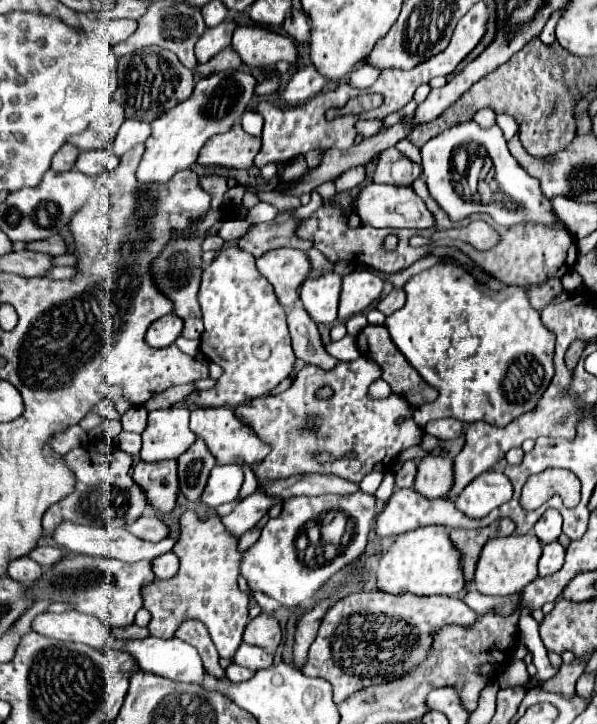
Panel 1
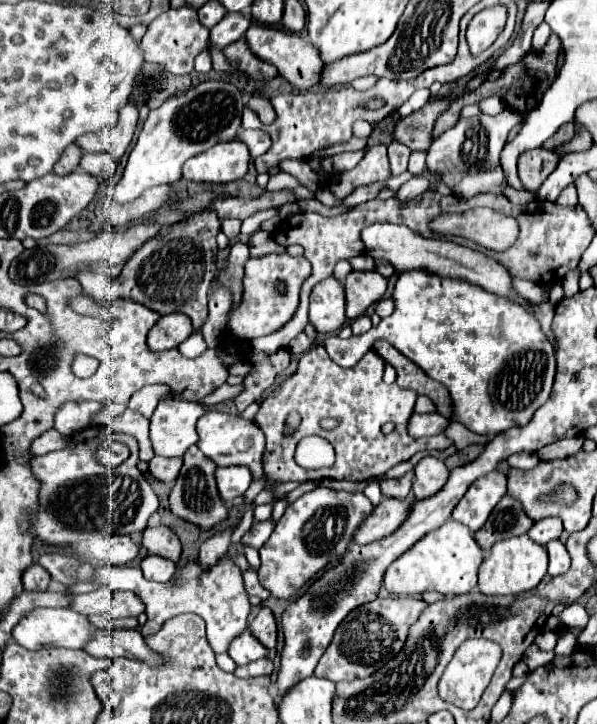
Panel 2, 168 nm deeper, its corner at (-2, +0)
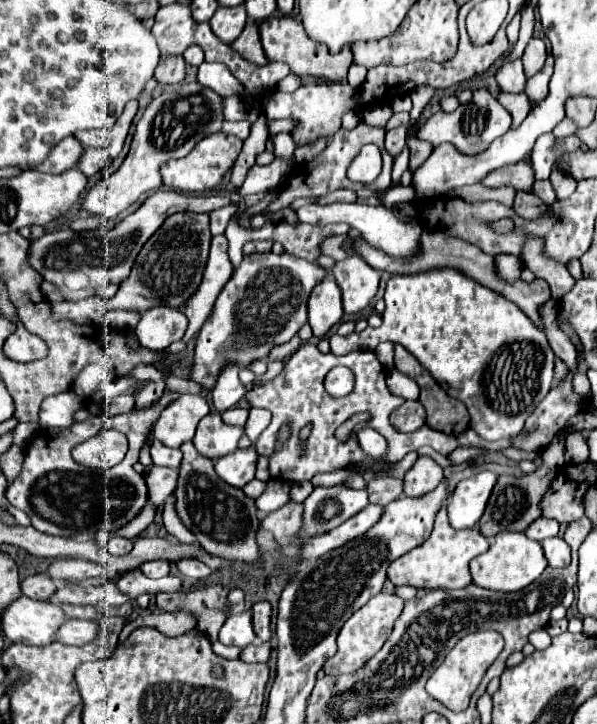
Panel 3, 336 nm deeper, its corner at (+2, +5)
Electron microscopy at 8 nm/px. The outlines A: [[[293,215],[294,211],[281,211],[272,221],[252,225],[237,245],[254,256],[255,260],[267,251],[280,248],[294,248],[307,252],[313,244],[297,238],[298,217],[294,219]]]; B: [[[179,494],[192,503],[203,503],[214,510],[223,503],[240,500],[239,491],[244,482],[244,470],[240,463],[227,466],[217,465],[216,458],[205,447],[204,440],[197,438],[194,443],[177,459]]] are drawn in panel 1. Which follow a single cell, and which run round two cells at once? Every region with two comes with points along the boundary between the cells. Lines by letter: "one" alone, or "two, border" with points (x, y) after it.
A: one
B: two, border (216, 464), (209, 472), (200, 497), (201, 501)

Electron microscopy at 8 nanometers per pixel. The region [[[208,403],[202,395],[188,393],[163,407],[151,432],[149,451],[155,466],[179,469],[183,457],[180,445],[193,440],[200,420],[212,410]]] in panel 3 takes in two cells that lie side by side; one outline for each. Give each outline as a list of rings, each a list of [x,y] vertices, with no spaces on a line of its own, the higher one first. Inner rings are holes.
[[[181,394],[180,398],[163,407],[159,417],[155,419],[151,437],[162,442],[162,445],[179,449],[184,442],[193,440],[200,420],[212,410],[208,403],[202,395]]]
[[[152,438],[149,451],[155,466],[179,469],[183,457],[181,450],[169,448]]]

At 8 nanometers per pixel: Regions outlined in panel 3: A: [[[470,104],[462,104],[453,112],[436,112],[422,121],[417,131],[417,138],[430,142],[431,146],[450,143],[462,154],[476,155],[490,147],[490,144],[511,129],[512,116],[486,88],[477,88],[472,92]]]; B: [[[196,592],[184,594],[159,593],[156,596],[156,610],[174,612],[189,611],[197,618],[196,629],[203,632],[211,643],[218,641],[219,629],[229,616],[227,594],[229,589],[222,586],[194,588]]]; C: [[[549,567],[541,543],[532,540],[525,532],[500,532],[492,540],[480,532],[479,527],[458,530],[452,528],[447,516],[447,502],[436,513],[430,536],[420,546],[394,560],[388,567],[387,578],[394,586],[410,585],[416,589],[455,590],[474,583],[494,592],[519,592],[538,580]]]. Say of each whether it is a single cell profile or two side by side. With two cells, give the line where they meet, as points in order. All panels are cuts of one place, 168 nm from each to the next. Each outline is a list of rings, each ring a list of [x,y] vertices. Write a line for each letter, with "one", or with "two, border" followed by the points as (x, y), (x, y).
A: one
B: one
C: two, border (491, 540), (489, 547), (474, 557), (468, 564), (473, 582)

